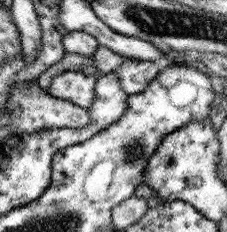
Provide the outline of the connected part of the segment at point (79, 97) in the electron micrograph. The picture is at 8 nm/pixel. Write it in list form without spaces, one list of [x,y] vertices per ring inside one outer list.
[[[65,70],[53,76],[48,91],[57,98],[74,102],[84,109],[91,108],[95,100],[97,78],[81,71]]]

